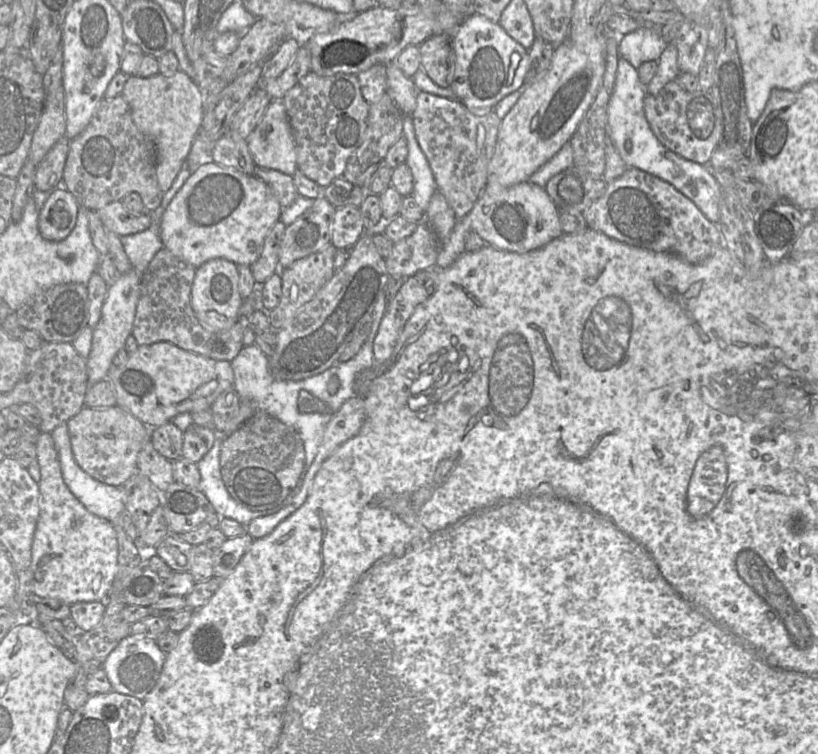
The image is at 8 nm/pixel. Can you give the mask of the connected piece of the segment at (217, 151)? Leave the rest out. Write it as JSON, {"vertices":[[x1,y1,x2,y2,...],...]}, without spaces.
{"vertices":[[230,131,215,144,212,159,213,161,210,163,233,167,247,175,253,175,256,167,246,140]]}

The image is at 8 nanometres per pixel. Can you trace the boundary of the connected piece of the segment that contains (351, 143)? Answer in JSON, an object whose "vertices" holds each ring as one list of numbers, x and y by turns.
{"vertices":[[310,71,283,97,289,124,295,142,298,170,321,188,343,176,350,156,364,139,370,104,363,98,357,74,319,76]]}

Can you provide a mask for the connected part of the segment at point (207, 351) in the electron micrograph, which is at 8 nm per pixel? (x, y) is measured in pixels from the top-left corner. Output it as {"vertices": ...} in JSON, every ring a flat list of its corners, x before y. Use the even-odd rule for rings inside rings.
{"vertices":[[162,247,141,275,140,296,132,335,138,345,170,342,182,350,213,360,231,362,243,348,243,335,255,311,243,301,233,325,224,331,208,332,199,323,191,306,191,290,197,268]]}

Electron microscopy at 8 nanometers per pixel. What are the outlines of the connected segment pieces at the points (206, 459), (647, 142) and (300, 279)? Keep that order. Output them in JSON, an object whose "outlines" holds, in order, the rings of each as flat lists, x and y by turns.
{"outlines":[[[216,438,212,448,196,463,200,475,200,490,213,505,221,518,231,518,247,526,253,519,267,513,250,511,238,504,227,491,220,471,222,438]],[[619,58,614,90,608,105,608,136,628,168,643,170,669,182,678,191,692,200,710,221,718,223,720,218,719,202,721,198,721,187,719,183,707,165,684,159,669,150,657,139,645,116,644,99,646,95,646,88,639,79,638,71,627,60]],[[332,243,321,251,293,262,289,267,282,268,277,263,276,273,281,277,282,296,279,304,269,312,266,311,273,330,284,328,299,308,309,302,314,295,333,277,334,258,337,249]]]}

